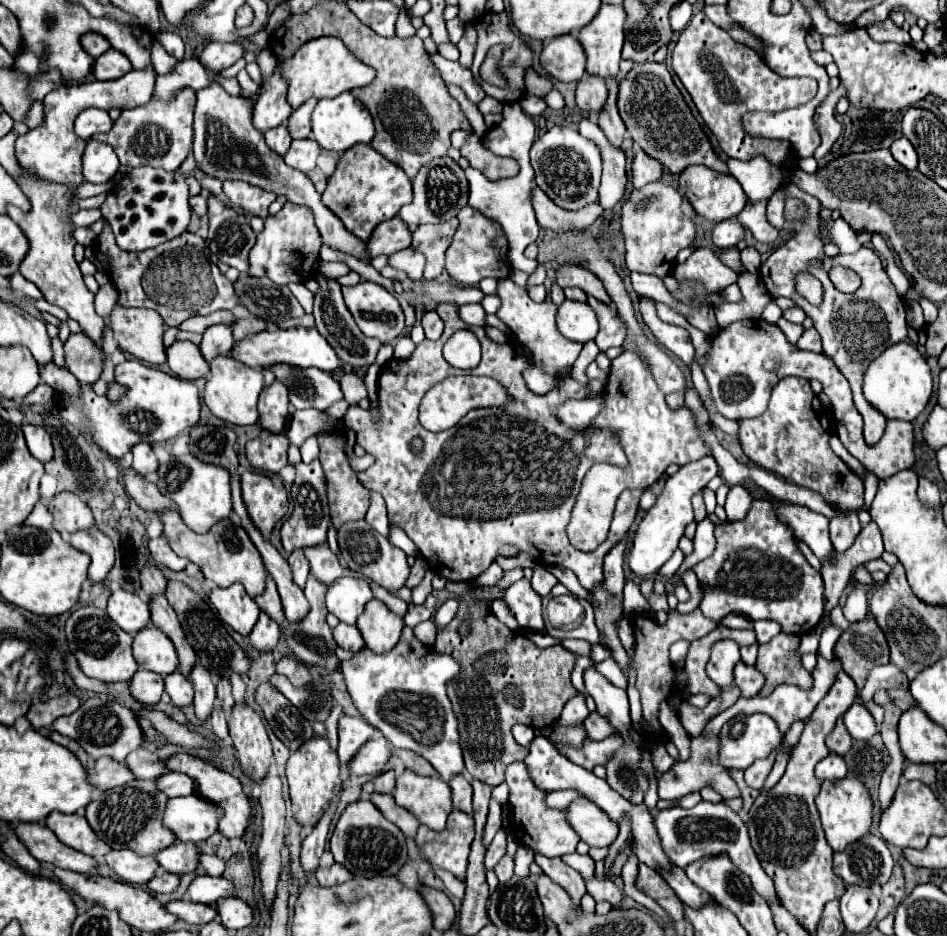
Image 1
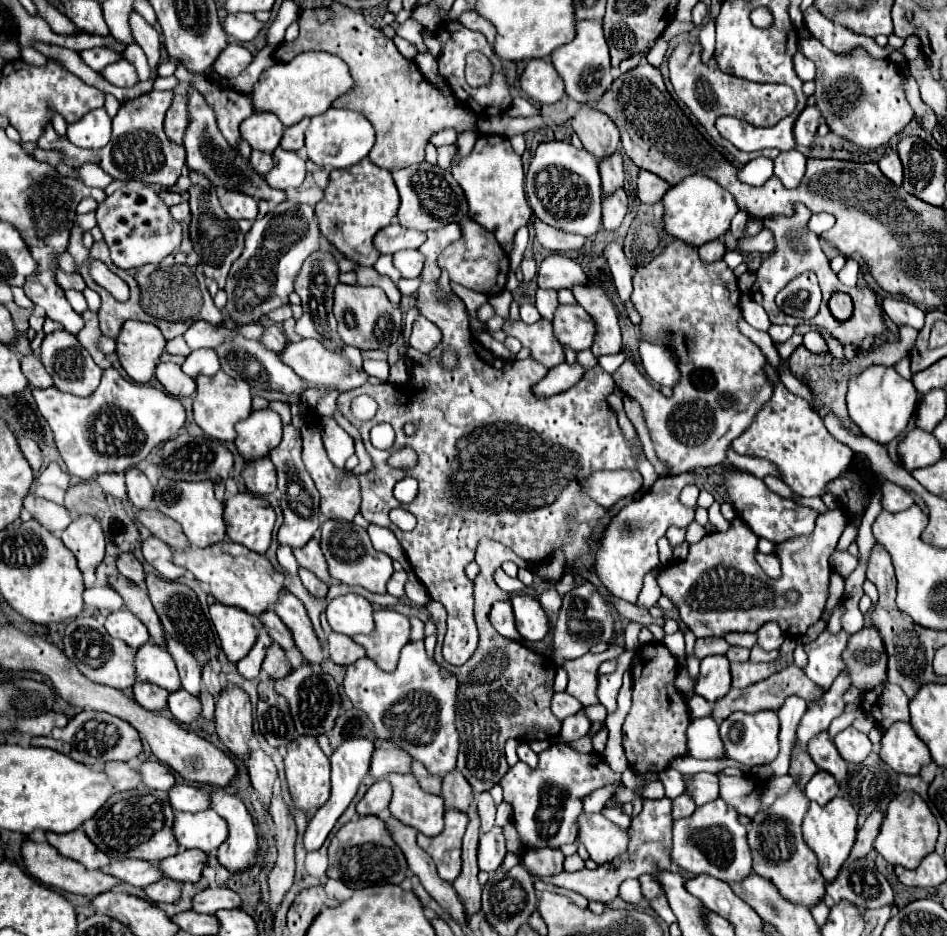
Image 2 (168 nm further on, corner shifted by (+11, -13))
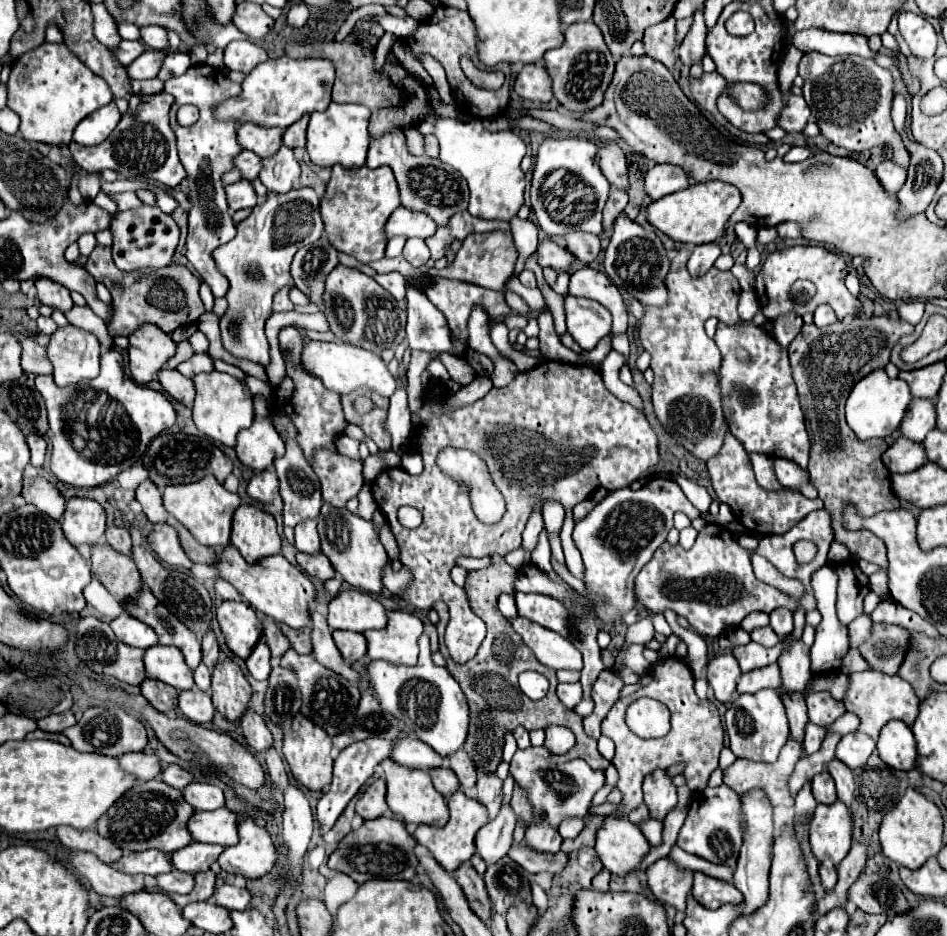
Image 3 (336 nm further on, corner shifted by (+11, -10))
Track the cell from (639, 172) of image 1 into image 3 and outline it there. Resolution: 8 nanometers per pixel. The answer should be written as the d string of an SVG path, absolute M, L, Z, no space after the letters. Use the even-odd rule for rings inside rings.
M655 164L645 174L645 192L653 200L659 200L659 198L663 198L667 194L673 194L677 190L689 188L691 184L693 184L693 180L679 166Z

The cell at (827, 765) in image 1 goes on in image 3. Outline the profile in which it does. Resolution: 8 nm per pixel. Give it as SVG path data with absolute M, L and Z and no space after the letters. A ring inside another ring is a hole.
M821 772L811 780L811 788L813 788L813 796L817 802L821 804L833 804L837 800L835 794L835 784L829 772Z

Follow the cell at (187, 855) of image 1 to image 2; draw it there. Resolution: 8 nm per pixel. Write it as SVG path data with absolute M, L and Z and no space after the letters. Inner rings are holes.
M179 851L173 857L167 857L157 863L161 873L179 883L195 883L201 877L201 869L207 863L207 853L203 851Z

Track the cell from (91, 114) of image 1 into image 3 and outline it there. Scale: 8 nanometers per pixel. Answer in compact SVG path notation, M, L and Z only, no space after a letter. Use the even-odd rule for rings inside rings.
M115 102L91 112L89 116L85 116L73 134L73 140L79 144L101 144L115 128L115 124L119 122L121 112L117 110Z

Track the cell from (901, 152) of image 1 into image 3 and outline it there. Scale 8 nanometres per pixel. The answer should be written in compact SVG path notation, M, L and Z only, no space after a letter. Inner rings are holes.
M885 160L877 166L875 176L887 194L897 194L905 184L905 170L891 160Z

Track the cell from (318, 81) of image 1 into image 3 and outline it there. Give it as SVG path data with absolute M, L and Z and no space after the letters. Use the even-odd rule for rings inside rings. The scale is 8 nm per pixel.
M281 56L259 64L251 74L245 76L239 96L227 98L213 108L217 120L237 120L253 122L259 126L277 126L289 128L301 118L301 114L311 114L315 110L327 110L331 104L331 86L333 86L333 66L323 64L323 60L293 60Z

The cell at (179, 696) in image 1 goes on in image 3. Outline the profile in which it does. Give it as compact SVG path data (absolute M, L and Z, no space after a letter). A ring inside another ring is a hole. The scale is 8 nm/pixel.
M183 690L179 692L179 710L197 724L211 724L215 706L211 702L211 696L201 690Z

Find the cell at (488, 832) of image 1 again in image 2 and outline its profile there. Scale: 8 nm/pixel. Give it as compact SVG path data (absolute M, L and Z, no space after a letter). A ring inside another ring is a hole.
M485 791L485 795L477 795L477 809L481 817L481 833L487 833L495 825L495 805L491 795Z

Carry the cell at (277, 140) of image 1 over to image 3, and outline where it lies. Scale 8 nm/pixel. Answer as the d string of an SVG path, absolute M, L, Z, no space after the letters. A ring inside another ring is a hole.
M241 150L241 154L233 160L233 166L239 168L243 180L255 180L261 170L261 158L249 150Z

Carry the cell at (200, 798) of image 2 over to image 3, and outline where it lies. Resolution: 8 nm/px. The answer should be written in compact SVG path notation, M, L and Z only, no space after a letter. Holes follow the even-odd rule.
M193 782L183 790L185 800L193 804L195 810L217 810L225 806L223 790L217 784L207 784L207 782Z

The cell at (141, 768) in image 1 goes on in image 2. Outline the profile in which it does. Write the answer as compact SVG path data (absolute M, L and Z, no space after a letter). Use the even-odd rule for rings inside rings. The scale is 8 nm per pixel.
M145 761L139 765L139 775L143 785L151 787L151 789L161 789L161 791L169 791L169 787L175 785L175 777L173 773L161 765L159 761Z

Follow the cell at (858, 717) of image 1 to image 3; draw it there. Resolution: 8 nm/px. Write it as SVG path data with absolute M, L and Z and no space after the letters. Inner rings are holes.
M853 732L853 734L845 734L839 740L835 758L841 760L851 770L855 770L855 768L865 766L867 758L871 756L873 750L875 750L875 742L869 736L861 734L861 732Z

